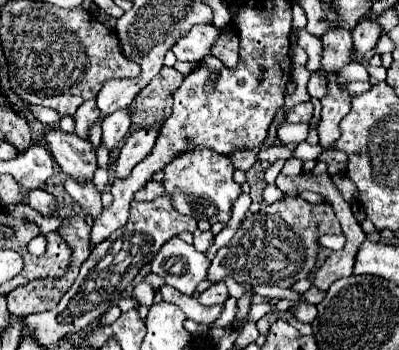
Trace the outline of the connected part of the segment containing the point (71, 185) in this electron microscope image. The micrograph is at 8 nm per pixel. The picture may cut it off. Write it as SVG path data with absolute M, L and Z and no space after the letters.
M67 176L63 186L65 186L67 194L69 194L75 202L79 202L79 206L83 208L85 214L99 216L99 212L103 212L103 206L101 206L101 192L95 188L93 180L79 182L79 180L75 180L73 176Z

